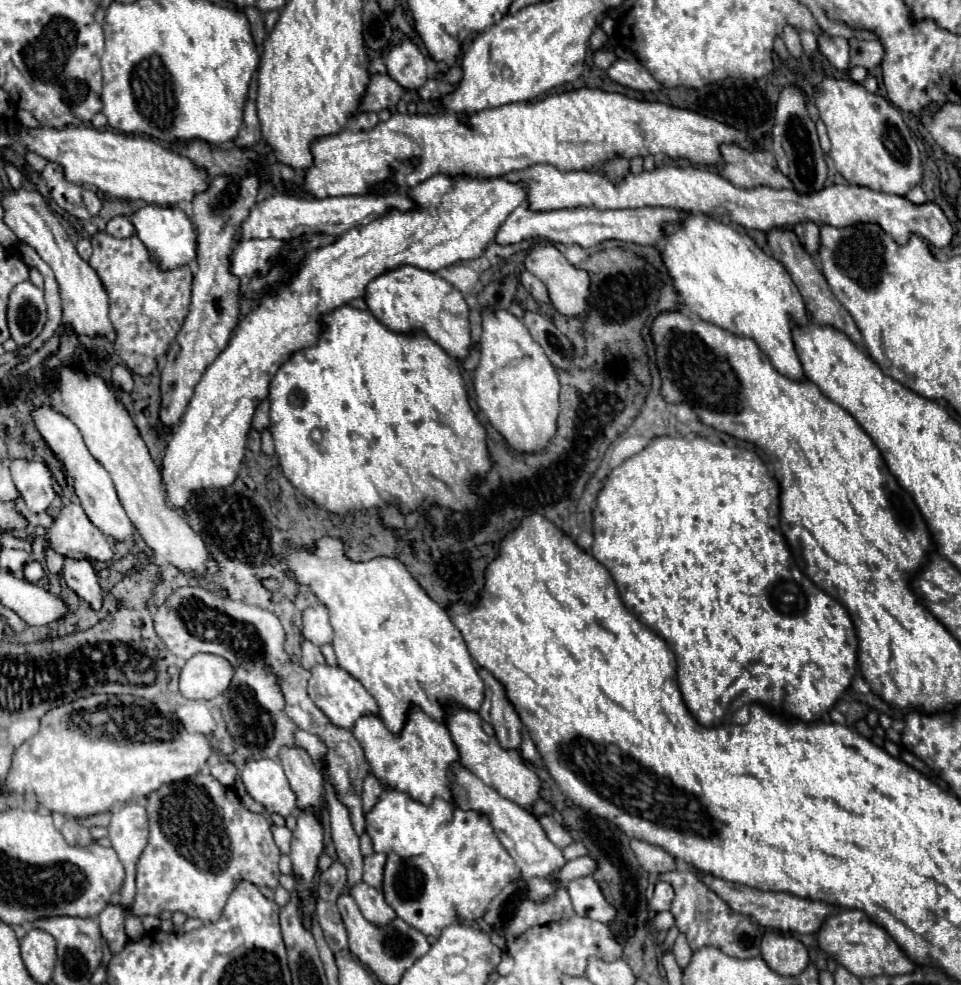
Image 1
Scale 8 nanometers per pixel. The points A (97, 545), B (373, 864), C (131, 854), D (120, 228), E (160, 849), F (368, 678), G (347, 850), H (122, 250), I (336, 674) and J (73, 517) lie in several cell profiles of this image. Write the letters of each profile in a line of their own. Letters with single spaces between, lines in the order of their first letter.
A J
B
C
D
E
F
G
H
I

